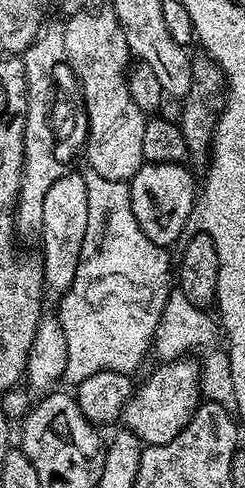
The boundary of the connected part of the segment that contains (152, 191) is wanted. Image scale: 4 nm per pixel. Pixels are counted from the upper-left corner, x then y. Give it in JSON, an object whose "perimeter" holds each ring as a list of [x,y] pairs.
{"perimeter":[[[143,163],[141,170],[128,181],[130,186],[130,201],[132,202],[132,214],[136,214],[136,222],[140,230],[152,242],[163,246],[170,246],[175,243],[178,235],[184,230],[184,224],[196,208],[196,184],[190,177],[189,167],[180,164],[148,164]]]}

